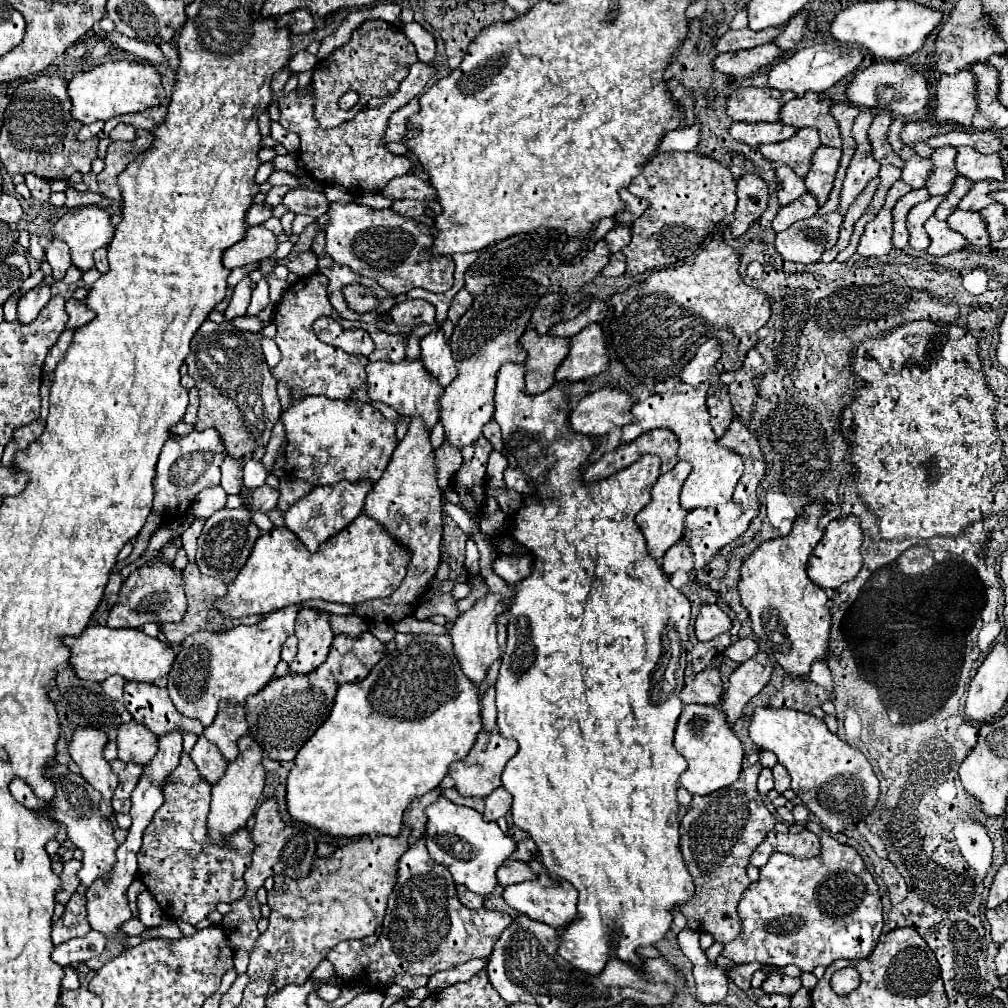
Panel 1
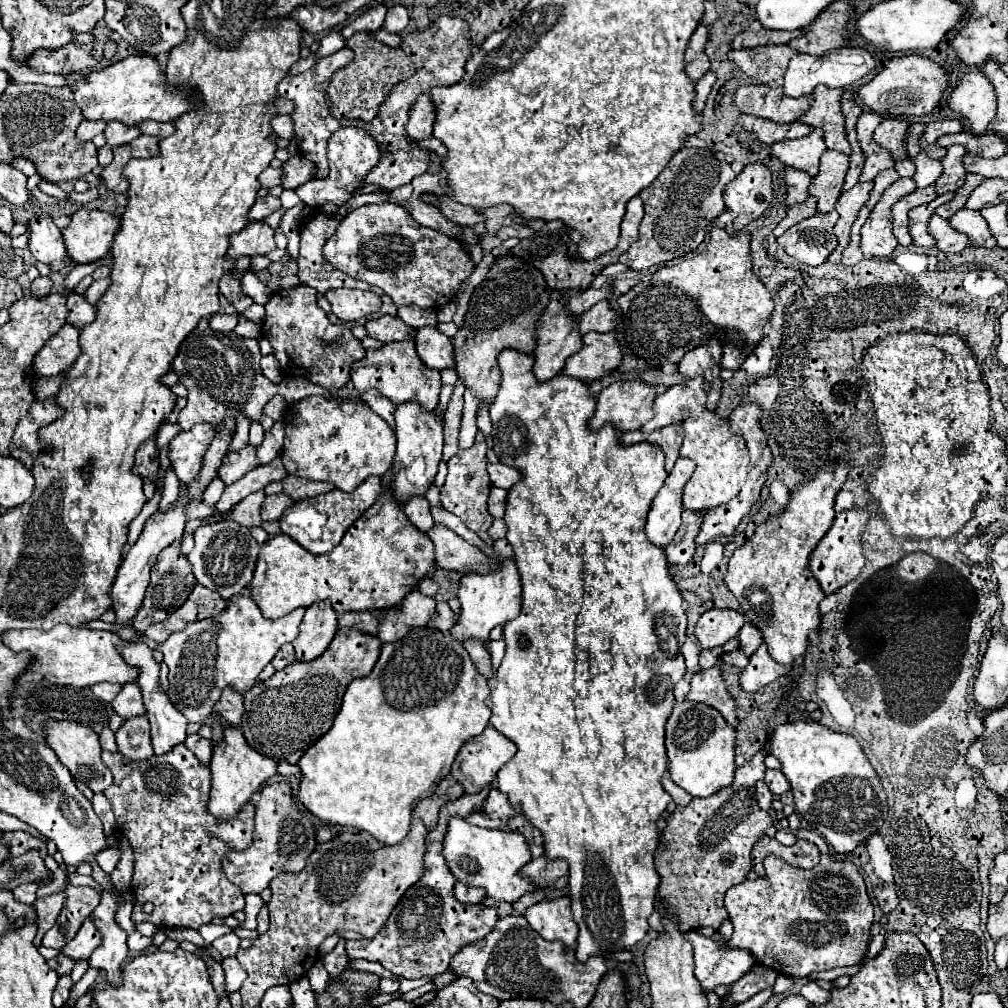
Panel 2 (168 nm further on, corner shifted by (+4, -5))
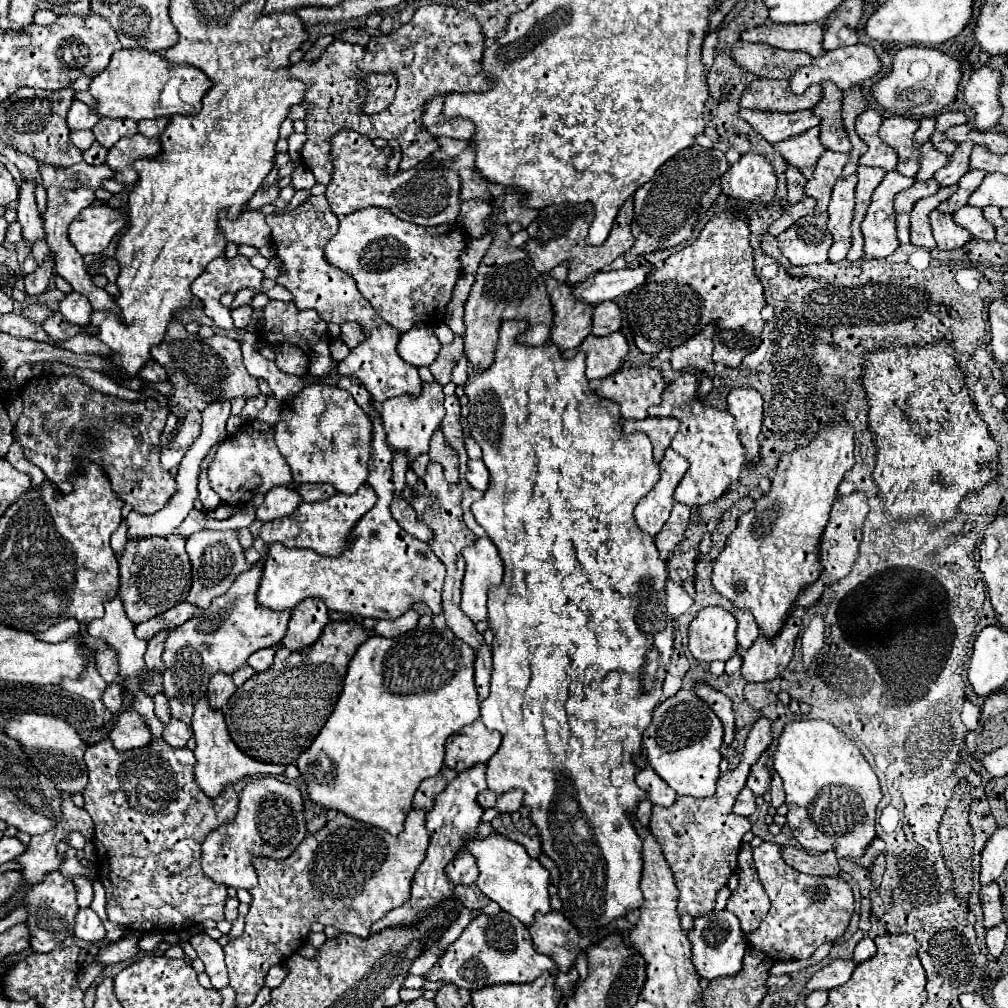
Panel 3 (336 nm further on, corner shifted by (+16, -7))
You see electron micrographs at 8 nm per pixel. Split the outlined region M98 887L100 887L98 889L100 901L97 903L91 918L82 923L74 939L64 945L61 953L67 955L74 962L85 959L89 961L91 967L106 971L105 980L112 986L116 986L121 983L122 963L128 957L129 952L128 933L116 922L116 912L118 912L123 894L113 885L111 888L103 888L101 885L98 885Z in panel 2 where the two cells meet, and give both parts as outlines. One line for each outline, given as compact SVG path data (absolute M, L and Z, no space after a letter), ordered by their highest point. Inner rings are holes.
M98 885L100 901L97 903L91 918L94 926L102 936L102 943L93 951L89 959L91 967L106 971L105 980L112 986L121 983L121 967L128 957L128 933L116 922L116 912L123 899L123 894L111 886L103 888Z
M88 918L82 923L74 939L71 939L69 943L64 945L61 953L67 955L67 957L74 960L74 962L79 959L89 961L93 951L95 951L97 947L100 947L101 943L102 936L100 936L100 932L98 932L94 926L92 918Z

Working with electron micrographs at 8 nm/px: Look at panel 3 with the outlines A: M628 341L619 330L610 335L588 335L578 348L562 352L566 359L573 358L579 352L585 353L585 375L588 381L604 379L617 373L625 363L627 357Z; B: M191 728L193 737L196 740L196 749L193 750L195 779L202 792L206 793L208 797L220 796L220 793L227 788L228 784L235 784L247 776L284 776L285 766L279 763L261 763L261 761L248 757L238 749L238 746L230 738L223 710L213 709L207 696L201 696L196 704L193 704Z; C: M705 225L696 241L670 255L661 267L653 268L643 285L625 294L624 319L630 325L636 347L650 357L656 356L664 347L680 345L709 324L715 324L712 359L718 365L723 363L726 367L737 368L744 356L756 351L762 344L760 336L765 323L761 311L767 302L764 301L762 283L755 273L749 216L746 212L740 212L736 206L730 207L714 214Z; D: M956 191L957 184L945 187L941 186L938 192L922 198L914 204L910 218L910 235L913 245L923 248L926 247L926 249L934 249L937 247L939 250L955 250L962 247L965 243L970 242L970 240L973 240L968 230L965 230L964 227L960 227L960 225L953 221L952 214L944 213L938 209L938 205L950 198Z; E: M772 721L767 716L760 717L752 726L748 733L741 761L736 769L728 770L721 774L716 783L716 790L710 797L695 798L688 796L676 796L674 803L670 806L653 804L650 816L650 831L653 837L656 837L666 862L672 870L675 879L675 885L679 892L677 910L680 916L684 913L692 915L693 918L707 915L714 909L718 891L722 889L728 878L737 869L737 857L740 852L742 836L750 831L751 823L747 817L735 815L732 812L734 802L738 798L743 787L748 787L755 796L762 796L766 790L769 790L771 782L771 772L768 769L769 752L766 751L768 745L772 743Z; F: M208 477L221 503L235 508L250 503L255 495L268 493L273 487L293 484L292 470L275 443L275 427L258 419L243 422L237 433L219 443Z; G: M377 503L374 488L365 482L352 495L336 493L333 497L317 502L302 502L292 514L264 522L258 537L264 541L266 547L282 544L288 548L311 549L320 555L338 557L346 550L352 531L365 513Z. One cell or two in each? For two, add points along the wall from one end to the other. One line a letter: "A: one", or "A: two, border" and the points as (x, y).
A: one
B: one
C: one
D: two, border (937, 208), (928, 215), (932, 236), (937, 246)
E: two, border (765, 751), (749, 767), (745, 785)
F: one
G: one

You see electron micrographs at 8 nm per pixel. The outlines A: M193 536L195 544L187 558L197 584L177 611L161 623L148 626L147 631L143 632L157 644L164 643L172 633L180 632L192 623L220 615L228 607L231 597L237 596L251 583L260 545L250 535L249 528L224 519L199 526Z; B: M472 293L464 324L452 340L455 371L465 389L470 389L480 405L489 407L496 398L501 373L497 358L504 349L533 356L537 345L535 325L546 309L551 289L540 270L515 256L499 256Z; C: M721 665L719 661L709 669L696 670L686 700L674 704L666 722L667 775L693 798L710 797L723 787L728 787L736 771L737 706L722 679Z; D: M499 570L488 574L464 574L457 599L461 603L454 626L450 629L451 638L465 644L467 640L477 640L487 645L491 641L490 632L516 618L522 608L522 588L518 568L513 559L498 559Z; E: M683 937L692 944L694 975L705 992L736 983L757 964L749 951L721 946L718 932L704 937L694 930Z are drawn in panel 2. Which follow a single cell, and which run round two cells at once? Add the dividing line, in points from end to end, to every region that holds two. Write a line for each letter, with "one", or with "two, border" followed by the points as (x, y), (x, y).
A: two, border (197, 583), (200, 582), (209, 589), (214, 590), (227, 601)
B: one
C: two, border (686, 700), (703, 702), (711, 706), (734, 728)
D: one
E: one

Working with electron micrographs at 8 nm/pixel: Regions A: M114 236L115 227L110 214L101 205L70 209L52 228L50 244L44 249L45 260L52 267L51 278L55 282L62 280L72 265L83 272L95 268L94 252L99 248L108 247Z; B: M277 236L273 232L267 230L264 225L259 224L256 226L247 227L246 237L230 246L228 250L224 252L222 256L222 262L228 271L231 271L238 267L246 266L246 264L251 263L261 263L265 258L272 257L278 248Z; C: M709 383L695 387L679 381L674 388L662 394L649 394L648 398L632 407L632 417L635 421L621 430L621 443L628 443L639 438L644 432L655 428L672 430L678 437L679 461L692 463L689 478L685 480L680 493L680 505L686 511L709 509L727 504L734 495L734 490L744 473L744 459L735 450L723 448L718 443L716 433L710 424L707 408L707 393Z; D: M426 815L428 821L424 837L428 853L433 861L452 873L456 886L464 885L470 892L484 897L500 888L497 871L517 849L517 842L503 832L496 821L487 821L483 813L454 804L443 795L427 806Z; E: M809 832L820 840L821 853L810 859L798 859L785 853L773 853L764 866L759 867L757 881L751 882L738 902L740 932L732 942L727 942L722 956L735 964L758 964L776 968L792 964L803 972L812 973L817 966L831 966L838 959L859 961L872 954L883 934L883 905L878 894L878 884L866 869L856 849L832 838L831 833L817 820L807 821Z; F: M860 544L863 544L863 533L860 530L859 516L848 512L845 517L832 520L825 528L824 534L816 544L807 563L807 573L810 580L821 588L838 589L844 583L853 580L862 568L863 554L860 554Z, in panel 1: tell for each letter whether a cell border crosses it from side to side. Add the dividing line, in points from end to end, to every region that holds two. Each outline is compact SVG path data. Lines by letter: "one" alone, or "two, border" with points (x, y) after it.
A: two, border (51, 237), (59, 237), (68, 246), (73, 264)
B: one
C: one
D: one
E: one
F: one

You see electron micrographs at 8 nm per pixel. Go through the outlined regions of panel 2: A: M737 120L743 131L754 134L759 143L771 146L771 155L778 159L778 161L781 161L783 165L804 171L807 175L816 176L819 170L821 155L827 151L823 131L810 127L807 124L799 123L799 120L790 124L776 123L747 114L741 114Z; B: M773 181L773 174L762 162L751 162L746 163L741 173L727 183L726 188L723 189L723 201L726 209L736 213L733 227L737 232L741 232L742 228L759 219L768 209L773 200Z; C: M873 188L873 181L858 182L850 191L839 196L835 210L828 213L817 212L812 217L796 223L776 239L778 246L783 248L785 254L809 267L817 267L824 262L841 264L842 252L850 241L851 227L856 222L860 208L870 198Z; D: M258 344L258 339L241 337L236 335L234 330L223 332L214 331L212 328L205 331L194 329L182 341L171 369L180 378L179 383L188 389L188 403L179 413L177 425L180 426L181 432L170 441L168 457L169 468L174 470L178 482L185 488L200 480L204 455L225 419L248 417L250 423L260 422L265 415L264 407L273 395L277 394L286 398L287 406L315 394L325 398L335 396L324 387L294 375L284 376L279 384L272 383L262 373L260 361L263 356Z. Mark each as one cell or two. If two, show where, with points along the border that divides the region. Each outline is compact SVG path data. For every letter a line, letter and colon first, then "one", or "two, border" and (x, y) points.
A: two, border (814, 128), (804, 136), (778, 140), (771, 146)
B: one
C: two, border (835, 209), (838, 218), (832, 232), (837, 244), (826, 258), (827, 261)
D: two, border (216, 430), (208, 422), (203, 421), (197, 422), (188, 430), (181, 431)

